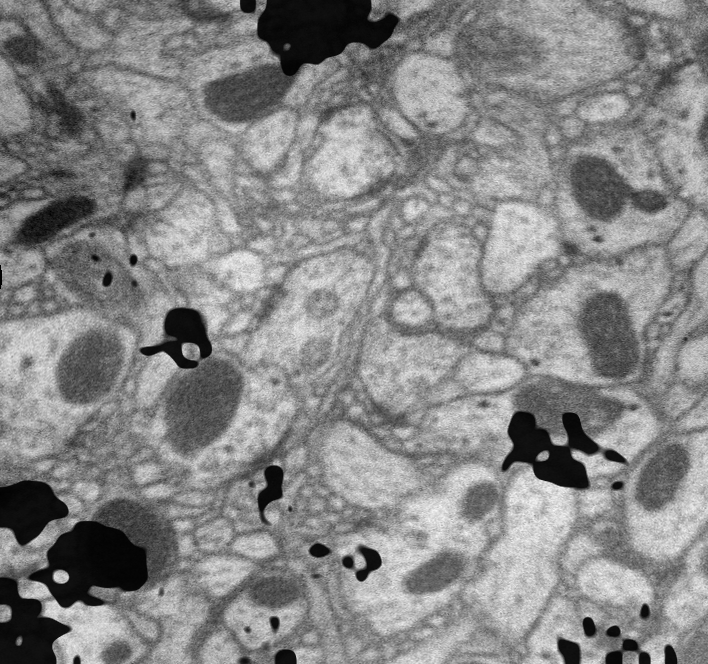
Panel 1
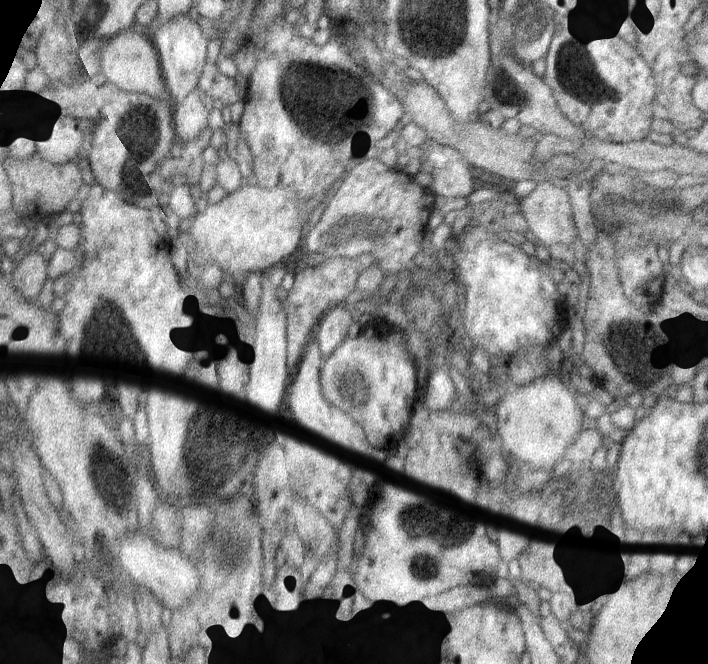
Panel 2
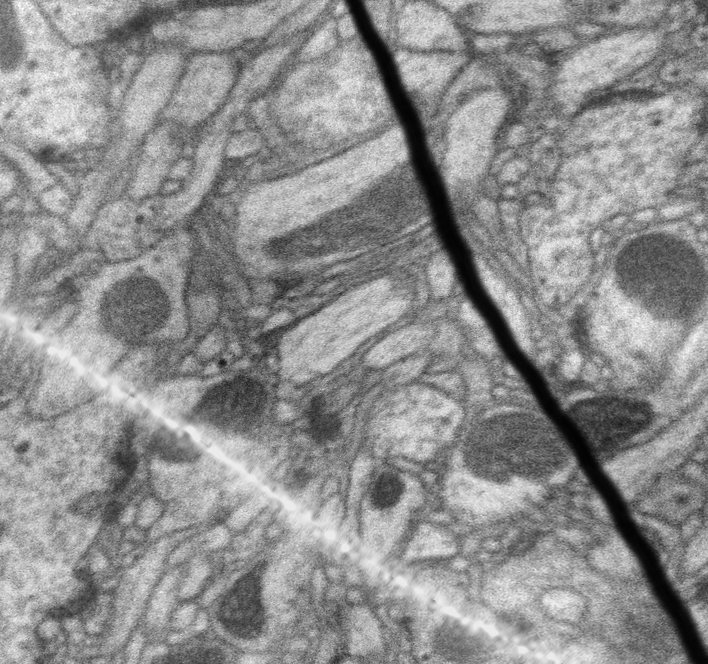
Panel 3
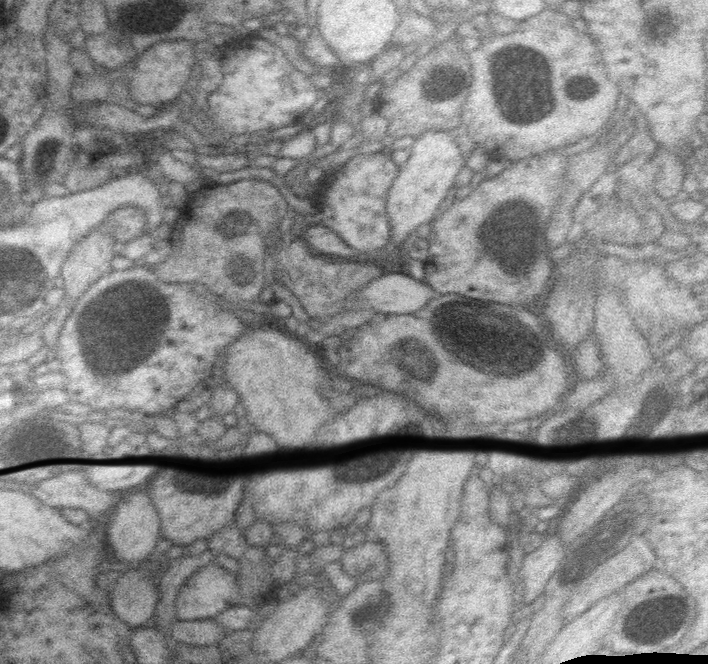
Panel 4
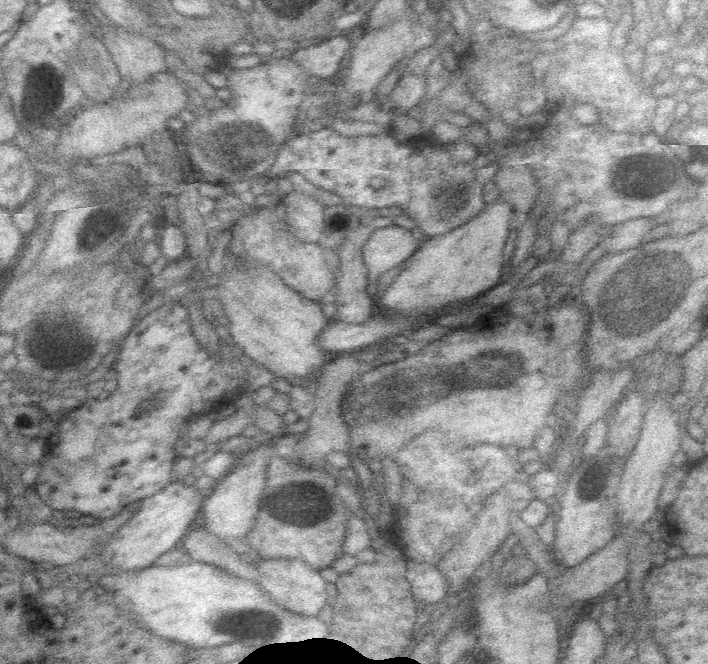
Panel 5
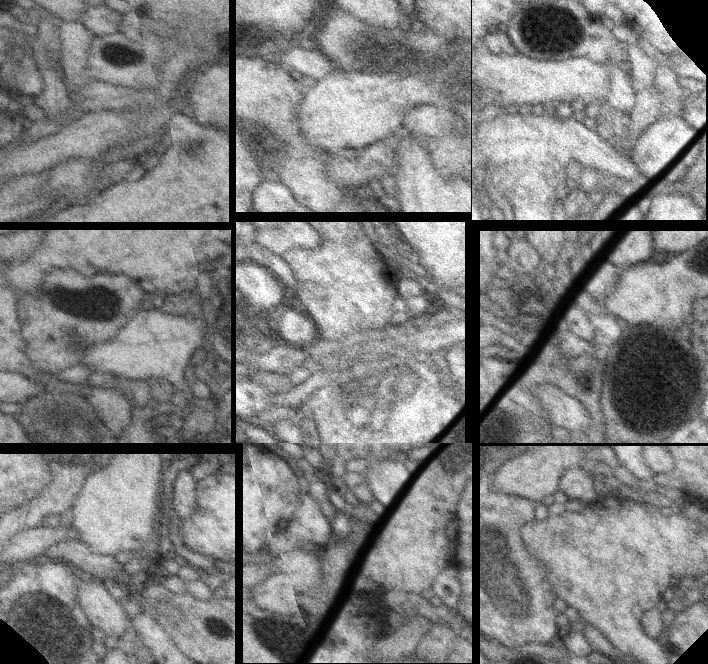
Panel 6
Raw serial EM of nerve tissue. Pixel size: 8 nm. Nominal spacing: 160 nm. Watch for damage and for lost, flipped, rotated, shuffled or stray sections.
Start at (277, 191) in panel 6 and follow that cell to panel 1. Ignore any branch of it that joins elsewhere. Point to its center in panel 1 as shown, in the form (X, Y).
(483, 373)

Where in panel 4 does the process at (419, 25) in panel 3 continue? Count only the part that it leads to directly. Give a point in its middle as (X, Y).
(210, 592)

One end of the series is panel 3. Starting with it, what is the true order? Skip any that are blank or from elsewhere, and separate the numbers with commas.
3, 5, 2, 4, 1, 6

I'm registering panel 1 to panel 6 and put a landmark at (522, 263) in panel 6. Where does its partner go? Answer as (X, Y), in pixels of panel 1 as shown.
(336, 516)

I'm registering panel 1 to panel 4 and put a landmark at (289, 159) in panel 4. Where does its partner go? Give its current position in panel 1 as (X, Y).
(373, 221)

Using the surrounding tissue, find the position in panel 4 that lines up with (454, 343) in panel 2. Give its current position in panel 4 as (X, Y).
(309, 121)

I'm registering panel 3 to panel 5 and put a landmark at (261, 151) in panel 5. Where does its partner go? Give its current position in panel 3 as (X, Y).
(479, 438)

